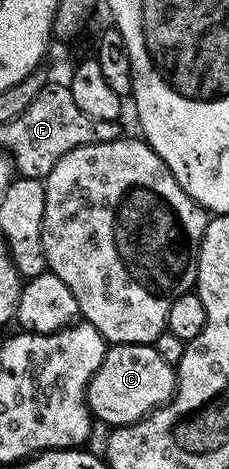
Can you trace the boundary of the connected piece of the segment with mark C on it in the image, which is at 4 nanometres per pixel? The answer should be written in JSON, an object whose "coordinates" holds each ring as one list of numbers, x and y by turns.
{"coordinates":[[108,345,105,356,101,360,101,368,97,368,97,372,87,385,87,407,91,410,92,419,104,421,111,428,140,422,144,416,152,414,158,406,164,406,175,395,176,373,176,367,165,364,165,360,161,360,161,352,157,352,154,345]]}

